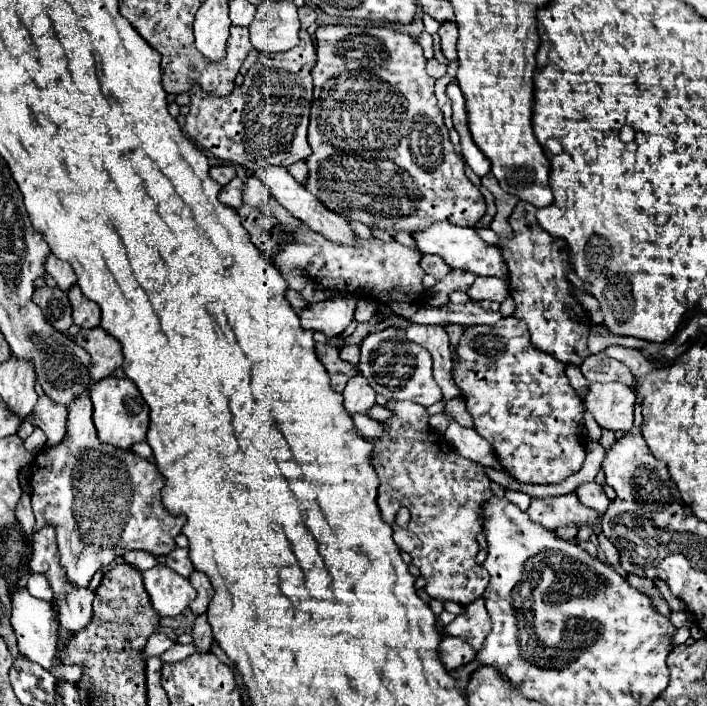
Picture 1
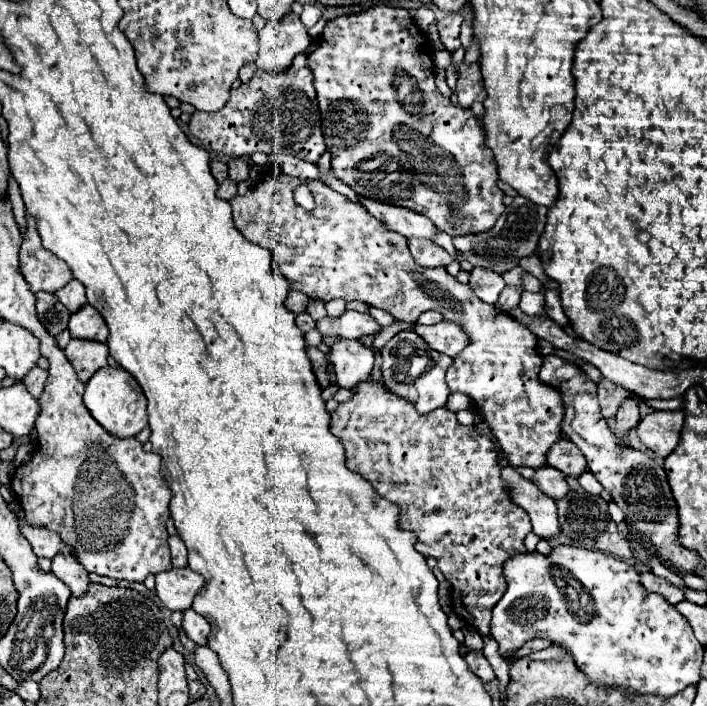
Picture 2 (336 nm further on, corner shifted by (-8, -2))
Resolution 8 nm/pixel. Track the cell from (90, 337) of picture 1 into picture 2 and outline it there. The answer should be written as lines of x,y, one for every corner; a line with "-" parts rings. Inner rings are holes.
72,338
70,344
64,348
64,352
82,382
90,380
96,370
104,368
108,364
108,356
110,356
108,346
104,342
78,340
78,338

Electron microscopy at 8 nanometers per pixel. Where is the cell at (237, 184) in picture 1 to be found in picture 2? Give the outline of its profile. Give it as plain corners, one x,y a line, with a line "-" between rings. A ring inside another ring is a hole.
226,178
226,180
220,184
218,192
216,192
216,196
222,198
222,200
232,200
236,194
238,194
238,186
236,186
236,182
230,180
230,178

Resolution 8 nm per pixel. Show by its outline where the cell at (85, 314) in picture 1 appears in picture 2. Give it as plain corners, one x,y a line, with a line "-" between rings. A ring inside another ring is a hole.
84,304
80,310
76,310
70,316
68,330
72,338
86,338
86,340
98,340
98,342
106,342
108,338
108,326
104,318
90,304

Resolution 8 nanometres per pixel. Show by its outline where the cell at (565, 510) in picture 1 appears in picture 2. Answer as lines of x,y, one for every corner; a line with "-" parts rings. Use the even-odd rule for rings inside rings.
544,466
544,468
536,470
532,482
546,496
550,496
552,500
560,500
560,498
564,498
570,492
570,486
568,486
564,474
562,472
556,472
556,468
552,468
552,466

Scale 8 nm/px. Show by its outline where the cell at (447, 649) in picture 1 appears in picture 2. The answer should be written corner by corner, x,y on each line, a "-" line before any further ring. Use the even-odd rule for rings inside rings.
468,652
468,654
466,654
466,662
468,662
470,670
472,670
482,682
490,682
490,680
496,678
492,666
488,664
488,660
484,658
482,652

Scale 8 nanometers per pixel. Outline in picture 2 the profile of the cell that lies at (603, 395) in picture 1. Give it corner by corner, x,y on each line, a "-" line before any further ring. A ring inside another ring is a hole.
656,410
646,414
636,424
636,434
646,448
654,450
660,458
666,458
678,444
682,424
684,424
682,410
676,410
676,412

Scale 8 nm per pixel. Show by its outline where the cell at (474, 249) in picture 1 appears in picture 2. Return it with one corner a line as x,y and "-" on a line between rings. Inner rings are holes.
360,196
360,200
362,200
364,208
376,220
386,224
390,230
402,234
404,238
430,238
430,240
434,240
434,236
440,234
440,230
424,214
416,214
412,210
404,210
400,206
368,200
362,196

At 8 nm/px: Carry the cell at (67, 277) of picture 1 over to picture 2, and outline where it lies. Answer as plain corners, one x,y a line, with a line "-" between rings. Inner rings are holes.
70,280
64,288
56,290
56,298
70,310
76,312
80,306
86,304
86,288
78,280

